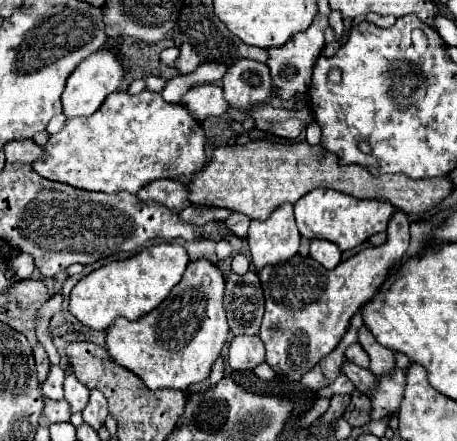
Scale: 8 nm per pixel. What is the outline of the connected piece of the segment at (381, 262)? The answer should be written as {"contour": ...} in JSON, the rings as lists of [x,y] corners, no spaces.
{"contour":[[[396,211],[388,223],[388,237],[382,245],[378,247],[368,247],[356,255],[352,255],[350,259],[346,259],[344,263],[340,263],[334,269],[326,269],[322,267],[318,261],[310,259],[310,257],[302,257],[302,255],[294,255],[292,259],[278,263],[274,267],[264,267],[260,271],[260,281],[262,281],[262,289],[264,289],[264,299],[266,299],[266,311],[264,311],[264,319],[262,319],[262,327],[260,327],[260,339],[266,347],[266,363],[282,377],[296,381],[300,379],[304,373],[308,373],[322,357],[326,357],[342,339],[342,335],[346,333],[352,315],[374,297],[374,293],[380,289],[380,285],[386,281],[386,277],[390,275],[390,271],[402,261],[408,243],[410,243],[410,233],[408,233],[410,221],[408,215],[404,211]]]}

